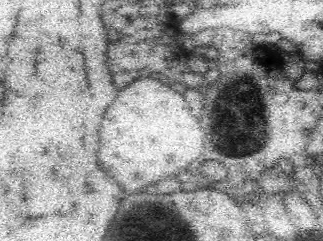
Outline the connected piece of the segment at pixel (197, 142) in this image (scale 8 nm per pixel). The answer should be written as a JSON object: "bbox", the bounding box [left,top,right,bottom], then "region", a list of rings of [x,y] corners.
{"bbox":[98,78,204,194],"region":[[[156,78],[138,80],[118,94],[104,112],[98,140],[98,164],[124,188],[126,194],[172,176],[187,176],[180,168],[192,164],[202,154],[204,134],[190,114],[184,95]]]}

